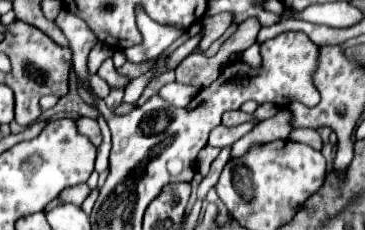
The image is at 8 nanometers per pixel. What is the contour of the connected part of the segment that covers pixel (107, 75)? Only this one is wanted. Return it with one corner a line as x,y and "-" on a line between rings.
107,58
107,60
101,64
101,68
99,68
97,74
99,74
109,86
115,86
115,88
125,88
125,86
127,86
127,80
117,74
111,58

